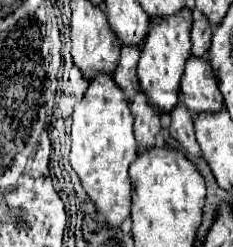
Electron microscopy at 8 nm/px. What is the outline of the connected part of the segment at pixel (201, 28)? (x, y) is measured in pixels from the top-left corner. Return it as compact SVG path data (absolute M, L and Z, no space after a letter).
M199 19L193 23L193 29L191 29L191 55L193 57L207 55L209 45L211 45L211 35L213 35L213 29L207 19Z

